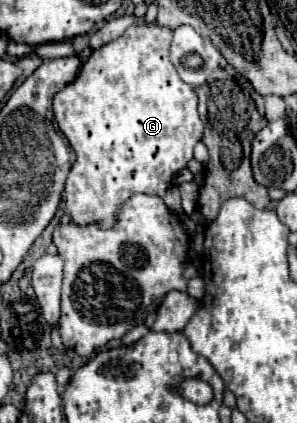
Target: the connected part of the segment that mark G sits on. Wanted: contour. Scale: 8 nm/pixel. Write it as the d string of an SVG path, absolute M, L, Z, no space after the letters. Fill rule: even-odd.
M135 23L131 27L125 29L125 33L109 43L105 43L103 47L99 49L93 49L91 57L87 61L83 61L81 65L81 71L79 75L75 77L75 81L71 81L65 89L61 89L55 97L53 97L53 111L55 111L55 121L59 125L59 131L69 139L77 159L67 175L67 181L65 181L65 213L71 217L71 223L73 225L79 225L79 227L85 227L85 225L97 225L99 229L111 229L115 223L117 223L117 217L119 217L119 211L121 211L121 205L137 195L137 193L147 193L147 195L159 195L163 197L167 193L167 189L173 185L173 179L177 177L177 173L187 167L187 163L193 159L193 147L195 143L201 139L201 133L203 133L203 121L199 119L199 113L197 113L197 95L195 95L195 89L185 83L175 65L171 63L169 59L169 45L171 45L171 37L173 37L173 31L169 27L163 27L159 23Z

